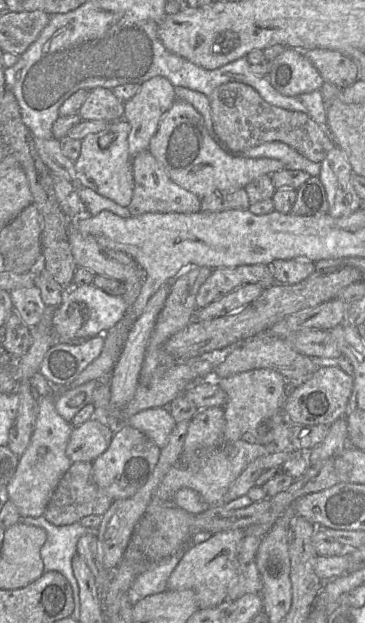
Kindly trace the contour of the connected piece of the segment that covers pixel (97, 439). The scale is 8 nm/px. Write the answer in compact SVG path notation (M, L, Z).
M97 417L74 427L66 449L68 458L72 463L93 463L108 449L115 431L111 421Z

